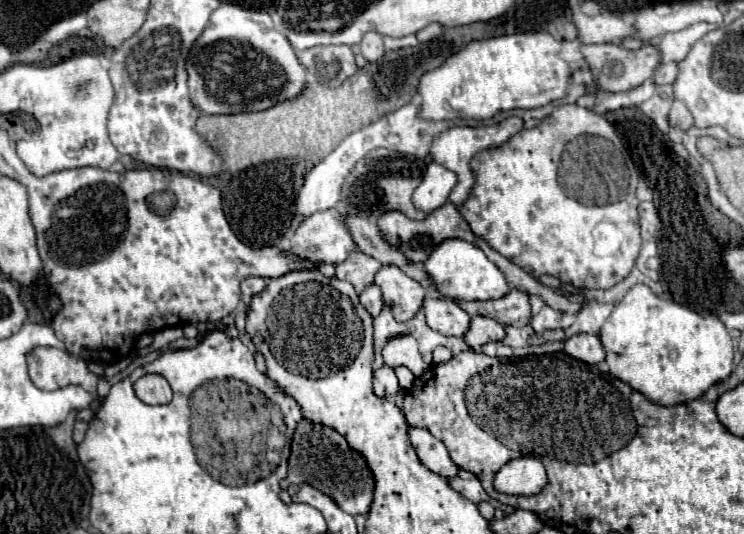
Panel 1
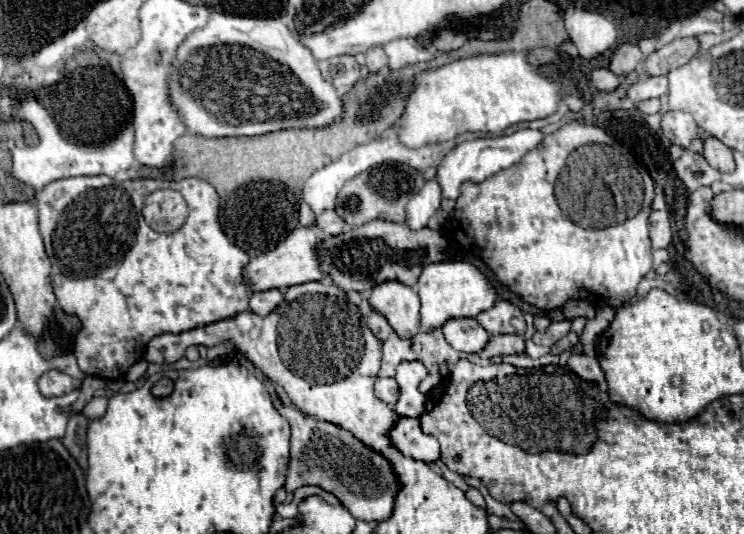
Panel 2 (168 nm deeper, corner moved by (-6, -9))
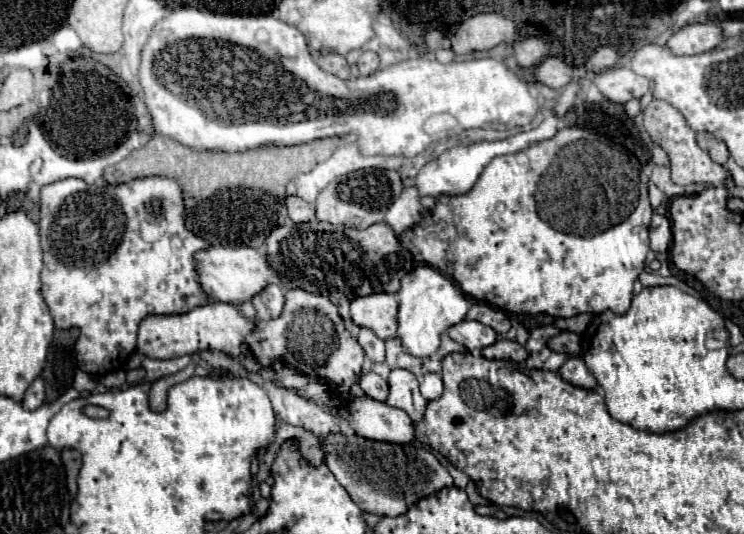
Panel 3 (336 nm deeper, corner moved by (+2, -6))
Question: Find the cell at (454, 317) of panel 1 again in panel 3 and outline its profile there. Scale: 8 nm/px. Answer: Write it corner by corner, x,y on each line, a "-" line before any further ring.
468,319
452,325
448,329
448,335
454,337
454,341
458,341
460,345
464,345
468,351
482,351
484,347
494,345
500,339
500,335
492,327

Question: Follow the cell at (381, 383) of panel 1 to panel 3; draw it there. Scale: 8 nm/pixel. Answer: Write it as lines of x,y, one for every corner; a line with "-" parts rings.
362,373
358,385
362,387
362,391
368,397
372,397
376,401
386,401
386,397
388,397
388,383
382,377
378,377
376,373

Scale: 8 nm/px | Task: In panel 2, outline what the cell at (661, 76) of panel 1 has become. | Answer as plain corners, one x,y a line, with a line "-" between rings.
648,76
648,78
640,78
630,90
628,90
628,98
634,102
640,100
648,100
648,98
660,98
668,94
668,78
666,76

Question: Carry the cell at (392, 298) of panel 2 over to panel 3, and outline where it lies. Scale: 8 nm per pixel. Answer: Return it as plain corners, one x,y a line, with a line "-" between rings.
374,293
350,303
350,321
358,327
372,329
380,339
398,335
398,299
392,293

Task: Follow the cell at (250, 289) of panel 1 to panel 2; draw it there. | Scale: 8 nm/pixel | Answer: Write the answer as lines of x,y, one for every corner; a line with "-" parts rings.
276,288
264,290
264,292
252,292
250,310
260,314
260,316
266,316
280,304
280,300
282,300
282,292

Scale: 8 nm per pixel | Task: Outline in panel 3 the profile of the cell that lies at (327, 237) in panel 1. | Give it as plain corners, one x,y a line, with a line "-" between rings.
214,245
194,253
194,265
198,273
198,283
204,289
204,293
214,301
222,301
230,305
240,305
252,299
256,293
260,293
268,285
268,279
274,275
274,271
270,269
266,261
266,255
252,247

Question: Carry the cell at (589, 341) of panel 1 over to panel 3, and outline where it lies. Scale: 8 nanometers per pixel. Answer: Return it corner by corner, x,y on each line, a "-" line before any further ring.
570,357
560,369
558,369
560,377
564,381
570,381
576,387
582,389
596,389
596,379
594,375
588,371
586,363
582,361
582,357

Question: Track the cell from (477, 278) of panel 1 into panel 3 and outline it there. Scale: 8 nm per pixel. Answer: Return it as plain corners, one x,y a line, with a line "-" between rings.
428,265
416,267
408,273
398,291
398,337
406,353
414,357
430,357
440,345
440,335
448,327
460,323
468,313
470,299
456,287
452,279

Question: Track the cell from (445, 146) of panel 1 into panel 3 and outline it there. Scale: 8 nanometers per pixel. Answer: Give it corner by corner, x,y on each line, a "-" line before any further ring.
550,113
546,115
546,119
536,127
536,129
530,129
530,131
524,131
524,133
518,133
514,137
508,137
504,141
494,141
494,143
488,143
488,141
482,141
482,143
472,143
472,145
460,145
460,147
452,147
448,151
444,151
440,157
436,157
434,161
426,163
420,173
416,175
416,181
414,181
414,187
418,189
420,195
430,195
430,197
440,197
440,195
462,195
466,191
472,189
474,181
478,179
478,175
482,173
482,169
498,155
508,155
508,153
516,153
516,151
522,151
530,145
536,145
540,141
546,141
550,137
554,137
560,129
560,117
556,113

